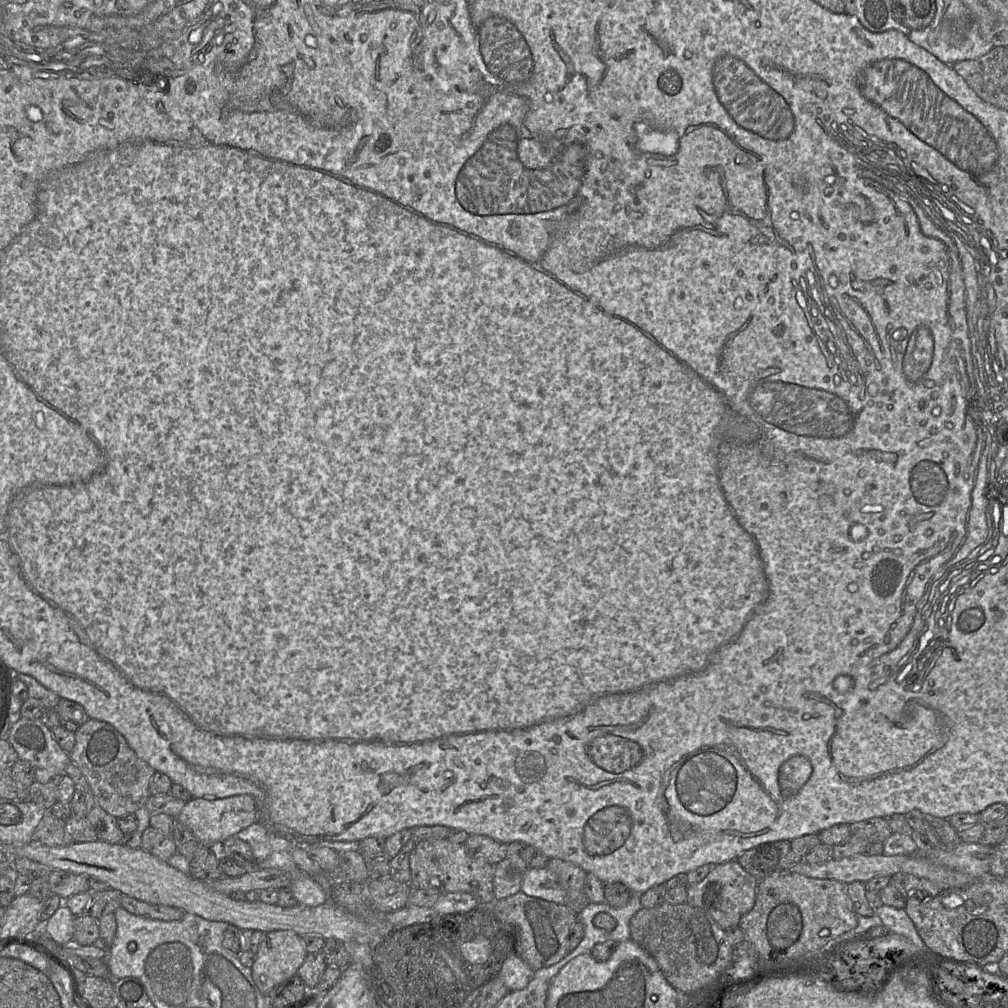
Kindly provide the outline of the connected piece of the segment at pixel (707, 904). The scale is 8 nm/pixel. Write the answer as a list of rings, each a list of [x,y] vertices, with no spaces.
[[[737,860],[717,864],[701,882],[687,886],[686,903],[706,911],[725,930],[739,925],[740,918],[753,908],[758,882]]]

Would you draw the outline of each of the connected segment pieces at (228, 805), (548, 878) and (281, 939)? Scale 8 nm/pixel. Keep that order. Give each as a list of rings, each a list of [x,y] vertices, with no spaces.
[[[248,794],[226,798],[192,798],[176,817],[203,847],[219,847],[225,840],[258,822],[255,799]]]
[[[528,868],[521,884],[521,891],[528,896],[560,905],[567,904],[567,892],[556,876],[547,868]]]
[[[289,930],[266,933],[255,953],[252,977],[267,999],[275,986],[296,976],[308,954],[303,937]]]

